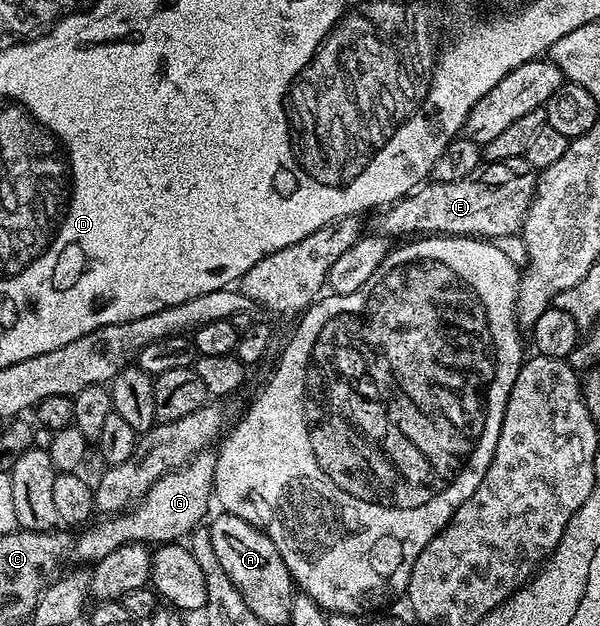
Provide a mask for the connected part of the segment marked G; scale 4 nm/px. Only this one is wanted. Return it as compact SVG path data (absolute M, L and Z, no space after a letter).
M208 449L200 452L180 470L170 470L152 485L133 509L104 518L92 531L83 531L73 543L73 555L83 565L94 565L101 557L109 557L113 549L126 543L162 545L190 536L196 527L208 518L207 506L213 503L215 490L216 452Z

